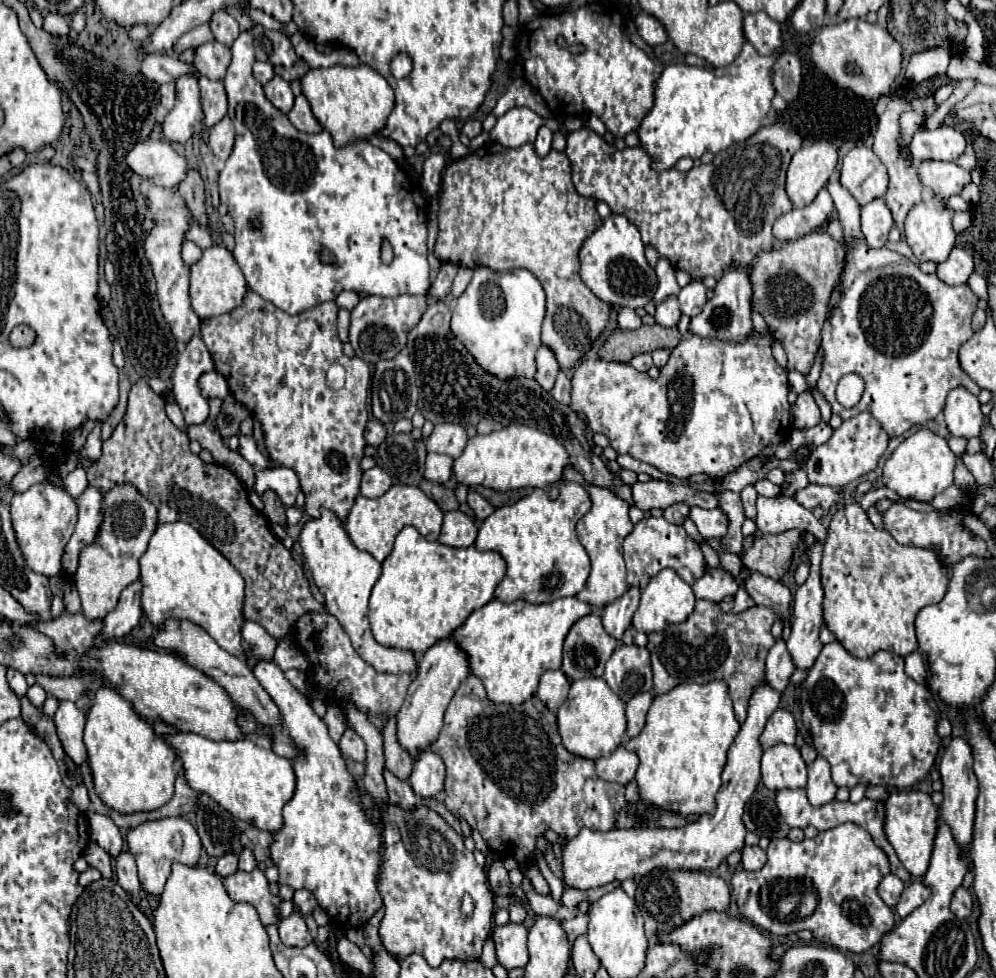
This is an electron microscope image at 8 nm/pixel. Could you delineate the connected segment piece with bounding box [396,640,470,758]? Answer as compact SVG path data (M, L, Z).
M452 640L436 642L422 656L422 660L418 662L416 678L412 680L412 684L408 688L408 696L396 714L398 744L412 758L418 758L420 752L430 748L430 744L438 738L440 728L442 728L444 710L446 710L450 698L454 696L456 688L460 686L460 682L464 682L464 678L468 678L468 674L470 674L470 670L468 670L466 654Z

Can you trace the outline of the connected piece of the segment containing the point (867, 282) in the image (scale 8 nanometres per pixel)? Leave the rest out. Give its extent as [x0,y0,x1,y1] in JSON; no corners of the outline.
[816,180,980,438]

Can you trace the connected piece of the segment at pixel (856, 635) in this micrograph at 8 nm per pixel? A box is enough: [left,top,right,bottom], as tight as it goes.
[822,502,948,658]

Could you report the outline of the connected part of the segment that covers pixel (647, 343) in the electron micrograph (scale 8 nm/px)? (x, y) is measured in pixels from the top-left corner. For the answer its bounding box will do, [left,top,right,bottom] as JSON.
[600,324,682,362]

